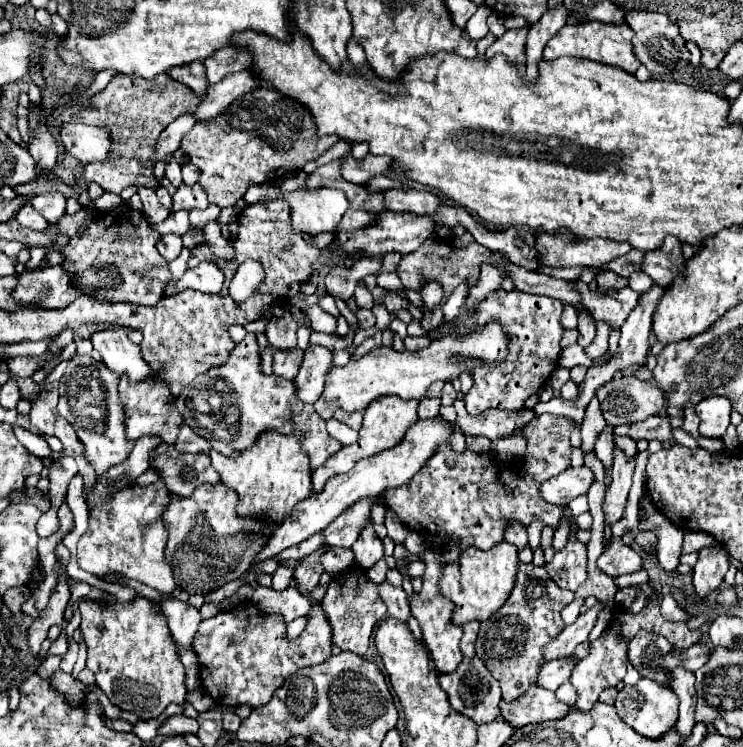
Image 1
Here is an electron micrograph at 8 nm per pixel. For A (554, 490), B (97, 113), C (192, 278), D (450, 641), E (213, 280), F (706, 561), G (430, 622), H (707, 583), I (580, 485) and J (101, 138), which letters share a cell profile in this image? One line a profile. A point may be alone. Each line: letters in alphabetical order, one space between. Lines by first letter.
A I
B
C E
D G
F H
J

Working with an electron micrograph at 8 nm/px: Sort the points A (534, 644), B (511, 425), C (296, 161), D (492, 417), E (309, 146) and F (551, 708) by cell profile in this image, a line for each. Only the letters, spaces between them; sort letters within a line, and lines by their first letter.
A
B D
C E
F

